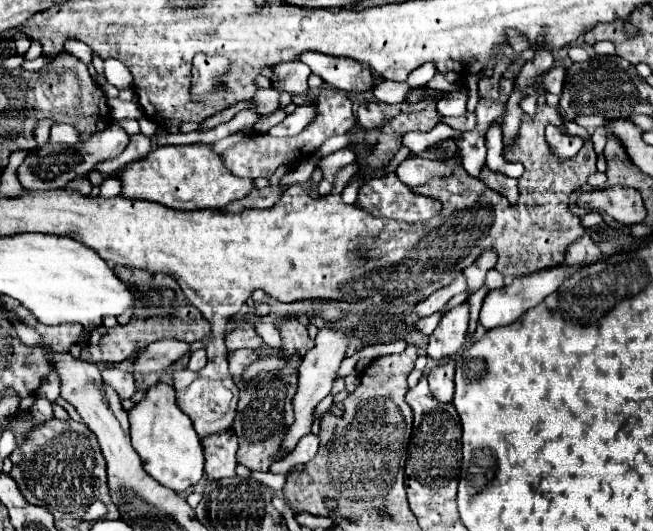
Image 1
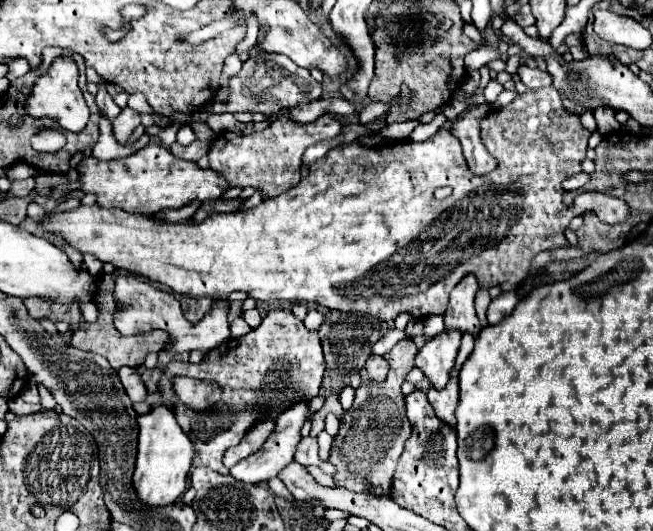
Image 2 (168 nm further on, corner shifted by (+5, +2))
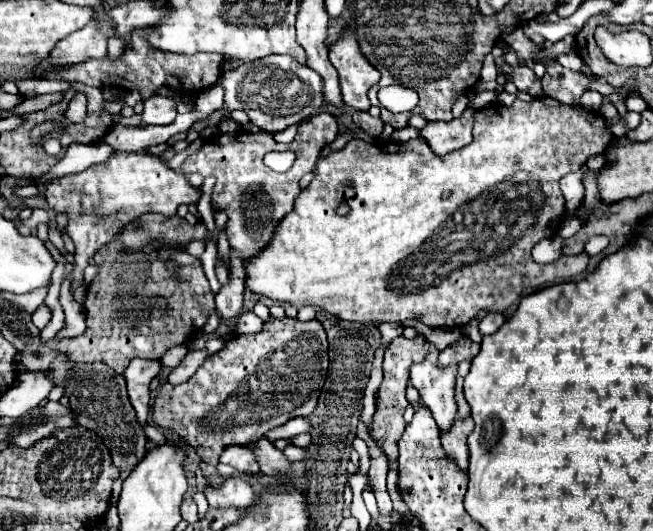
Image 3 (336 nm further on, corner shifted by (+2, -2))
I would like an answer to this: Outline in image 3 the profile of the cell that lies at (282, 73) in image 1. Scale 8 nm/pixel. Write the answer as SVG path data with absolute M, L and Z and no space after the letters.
M269 55L233 71L223 71L219 85L225 89L227 109L245 111L251 123L267 133L285 131L289 125L313 117L321 107L321 77L289 55Z

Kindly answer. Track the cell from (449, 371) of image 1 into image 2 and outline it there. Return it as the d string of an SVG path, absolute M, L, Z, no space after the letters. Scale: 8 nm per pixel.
M452 375L446 383L444 389L436 389L436 387L430 387L428 391L428 401L430 405L434 407L436 415L450 423L452 427L456 425L456 417L454 417L454 409L458 405L458 379Z

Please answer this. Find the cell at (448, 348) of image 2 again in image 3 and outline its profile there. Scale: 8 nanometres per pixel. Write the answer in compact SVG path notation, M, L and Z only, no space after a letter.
M417 363L411 367L411 385L419 391L421 401L433 413L441 433L447 433L457 419L455 403L457 369L437 369L435 363Z

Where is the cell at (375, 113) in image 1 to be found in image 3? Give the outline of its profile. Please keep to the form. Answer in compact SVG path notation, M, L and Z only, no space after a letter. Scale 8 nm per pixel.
M353 29L339 37L339 41L335 41L335 45L329 51L329 59L339 73L341 95L345 105L357 111L369 111L371 103L367 91L379 81L381 73L377 73L377 69L369 65L365 57L361 57Z

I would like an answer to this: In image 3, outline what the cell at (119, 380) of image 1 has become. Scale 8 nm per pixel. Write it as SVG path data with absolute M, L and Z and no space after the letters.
M133 359L123 373L127 381L127 391L133 409L137 411L137 423L141 427L147 425L147 415L149 415L149 383L159 377L163 371L163 365L159 359Z

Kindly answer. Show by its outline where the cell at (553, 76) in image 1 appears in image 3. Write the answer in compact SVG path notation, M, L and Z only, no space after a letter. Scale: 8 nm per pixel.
M519 65L519 67L511 69L509 71L509 81L513 81L519 91L525 91L525 93L529 93L533 97L541 97L543 95L541 79L527 65Z

